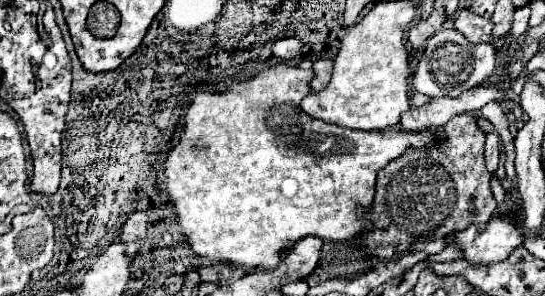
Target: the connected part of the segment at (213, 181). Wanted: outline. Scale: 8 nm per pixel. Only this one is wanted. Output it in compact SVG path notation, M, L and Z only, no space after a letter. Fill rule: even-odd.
M278 63L246 81L232 83L222 93L196 91L184 115L182 137L168 151L164 161L164 189L168 201L174 205L176 223L196 255L230 261L238 267L272 271L278 265L280 251L300 237L314 235L340 241L360 235L370 229L370 223L356 219L356 205L372 205L376 171L400 157L408 147L432 147L442 139L442 131L436 129L422 133L368 133L340 129L338 125L312 119L300 109L300 101L310 93L308 83L312 77L314 71Z

